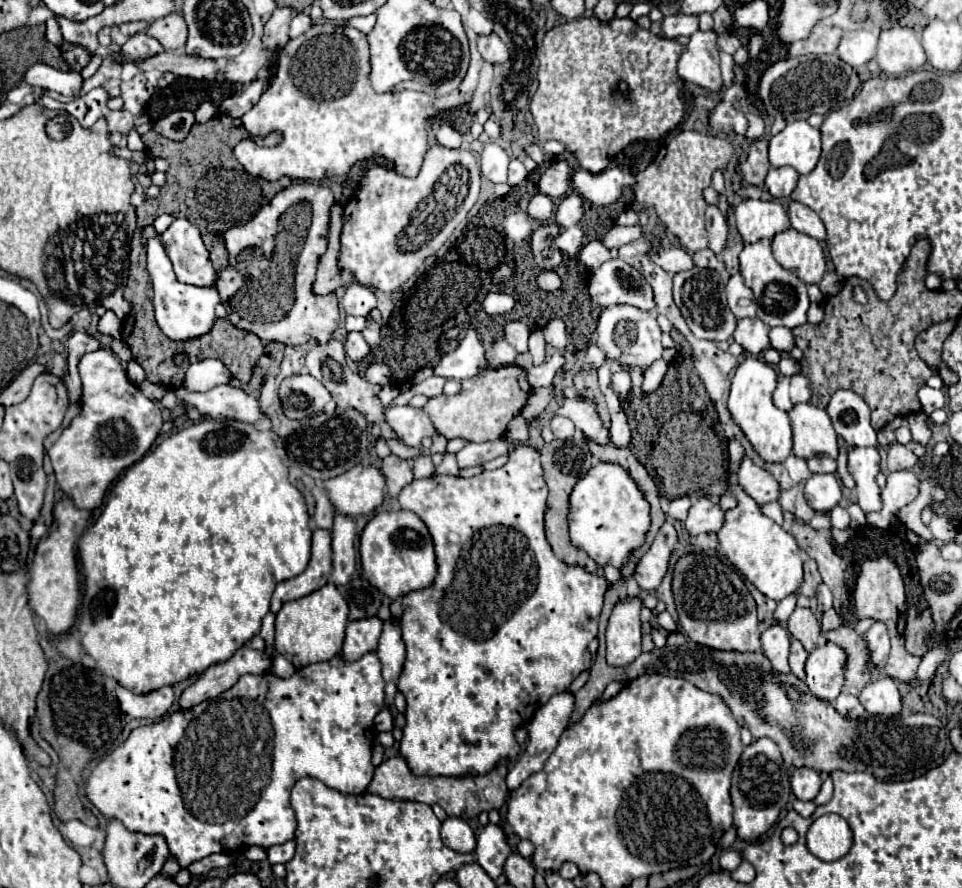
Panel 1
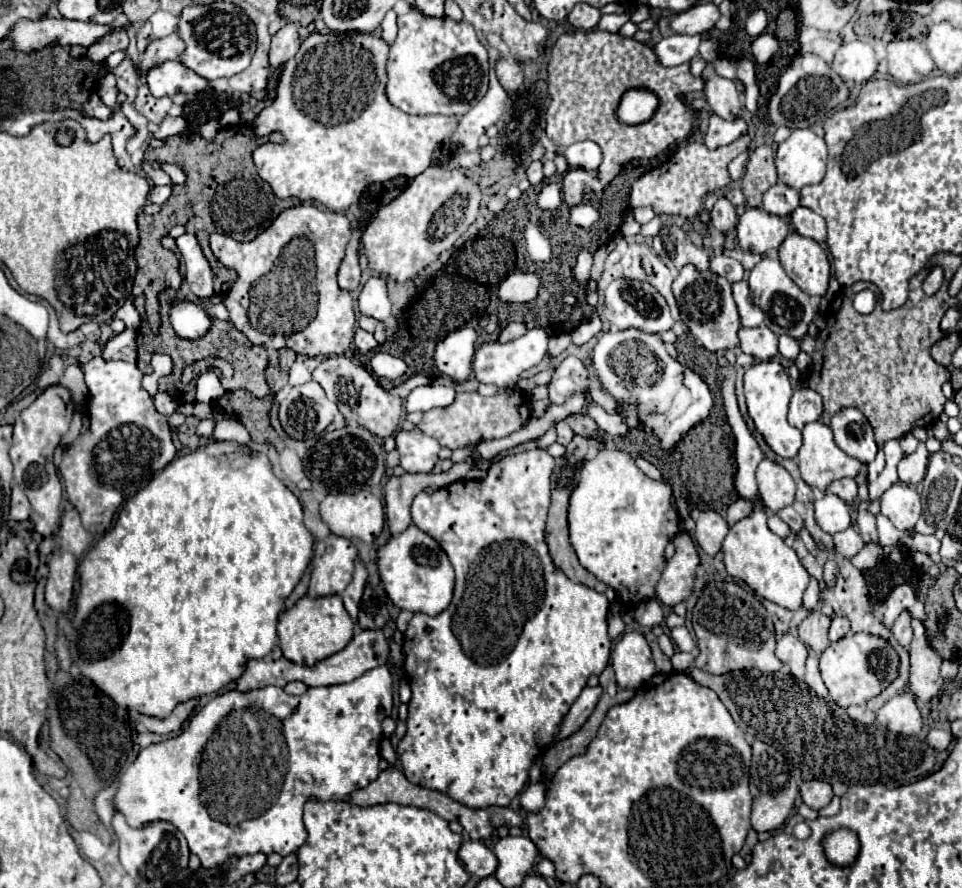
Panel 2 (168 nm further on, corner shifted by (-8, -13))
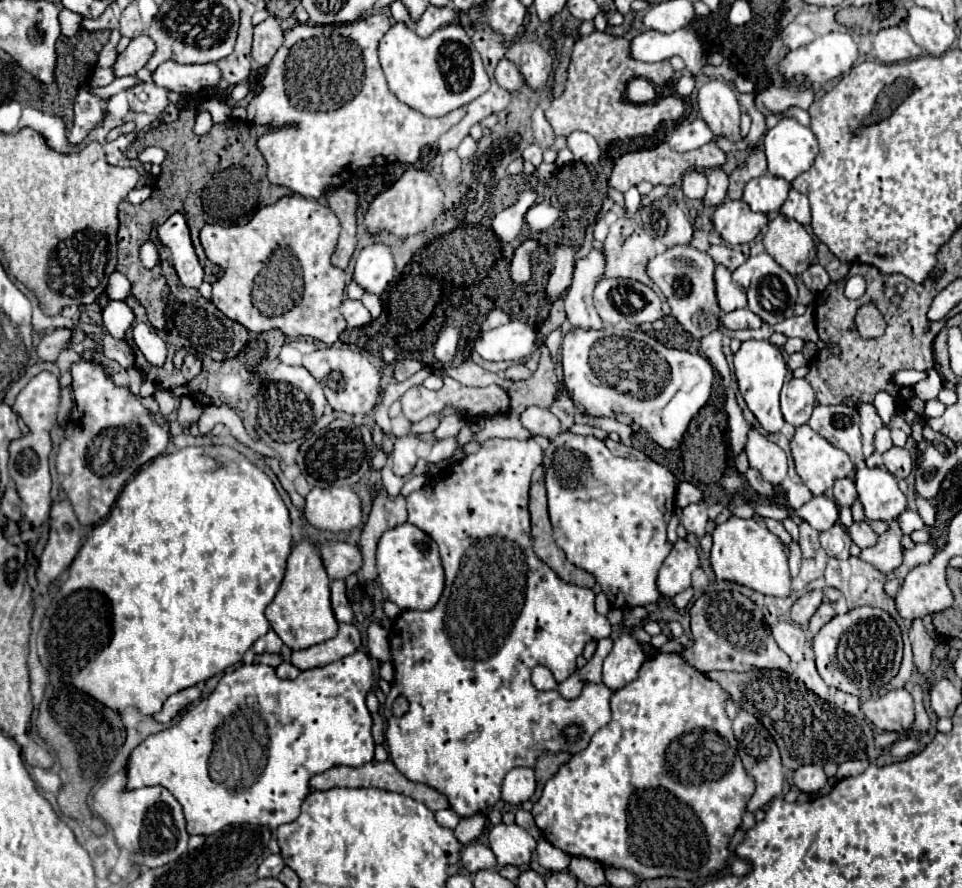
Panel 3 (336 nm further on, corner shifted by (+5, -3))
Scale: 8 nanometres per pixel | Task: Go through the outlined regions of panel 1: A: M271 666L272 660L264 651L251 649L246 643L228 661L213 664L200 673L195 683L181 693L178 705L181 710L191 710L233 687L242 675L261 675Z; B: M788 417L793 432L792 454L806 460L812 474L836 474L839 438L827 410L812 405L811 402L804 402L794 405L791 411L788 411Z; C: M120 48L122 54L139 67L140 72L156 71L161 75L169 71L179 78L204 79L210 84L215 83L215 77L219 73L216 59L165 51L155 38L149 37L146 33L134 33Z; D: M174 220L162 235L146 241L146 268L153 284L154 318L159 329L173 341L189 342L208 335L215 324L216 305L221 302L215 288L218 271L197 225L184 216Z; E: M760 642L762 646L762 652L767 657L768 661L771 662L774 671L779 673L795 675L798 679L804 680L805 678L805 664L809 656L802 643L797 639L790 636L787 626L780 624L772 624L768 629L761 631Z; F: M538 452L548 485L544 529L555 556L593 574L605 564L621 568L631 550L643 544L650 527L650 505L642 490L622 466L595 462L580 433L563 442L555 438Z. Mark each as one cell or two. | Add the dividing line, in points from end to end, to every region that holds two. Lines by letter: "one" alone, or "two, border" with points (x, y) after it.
A: one
B: two, border (805, 459), (815, 455), (823, 455), (835, 459)
C: two, border (164, 50), (149, 56), (134, 62)
D: two, border (160, 236), (159, 240), (178, 280), (186, 284), (212, 285), (214, 287)
E: two, border (792, 638), (787, 656), (790, 671)
F: two, border (595, 462), (571, 489), (567, 527), (569, 539), (582, 548), (597, 566)

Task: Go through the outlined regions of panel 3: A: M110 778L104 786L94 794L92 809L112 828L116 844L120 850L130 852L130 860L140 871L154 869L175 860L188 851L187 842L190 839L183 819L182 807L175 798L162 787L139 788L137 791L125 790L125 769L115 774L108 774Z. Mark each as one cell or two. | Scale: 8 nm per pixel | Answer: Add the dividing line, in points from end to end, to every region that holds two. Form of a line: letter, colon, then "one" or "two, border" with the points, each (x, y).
A: one

